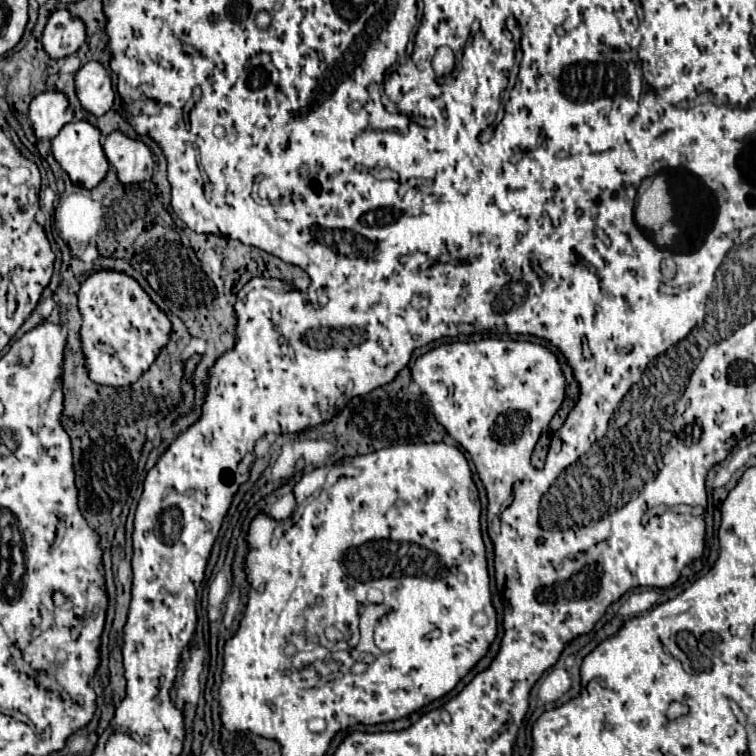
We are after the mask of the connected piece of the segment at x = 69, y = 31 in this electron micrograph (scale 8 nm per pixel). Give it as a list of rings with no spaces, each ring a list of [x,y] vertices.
[[[67,9],[55,11],[41,35],[41,45],[47,57],[61,59],[67,55],[73,55],[85,41],[85,25],[79,19],[73,19],[73,15]]]

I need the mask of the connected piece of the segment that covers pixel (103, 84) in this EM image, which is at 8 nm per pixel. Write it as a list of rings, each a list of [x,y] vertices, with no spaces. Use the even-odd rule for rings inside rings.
[[[89,61],[77,71],[75,93],[81,101],[81,107],[95,117],[105,115],[115,99],[111,79],[97,61]]]

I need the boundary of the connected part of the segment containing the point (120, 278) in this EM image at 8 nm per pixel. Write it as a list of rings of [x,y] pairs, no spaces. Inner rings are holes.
[[[97,271],[89,275],[79,285],[77,307],[83,317],[79,337],[85,369],[89,379],[97,385],[123,387],[135,383],[169,341],[171,321],[147,297],[141,285],[125,273]]]

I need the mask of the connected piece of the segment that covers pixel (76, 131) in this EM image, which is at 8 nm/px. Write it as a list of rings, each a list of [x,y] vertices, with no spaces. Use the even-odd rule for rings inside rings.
[[[71,121],[51,141],[51,155],[55,157],[55,161],[61,165],[61,169],[69,175],[69,179],[75,185],[83,185],[85,189],[93,189],[99,181],[103,181],[103,177],[109,171],[109,165],[107,165],[107,159],[103,157],[103,147],[101,147],[99,139],[101,139],[101,133],[91,123]]]

